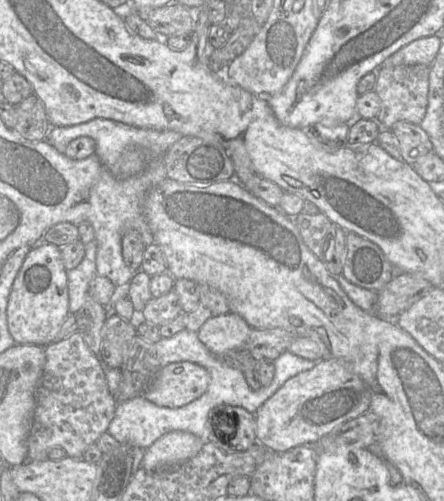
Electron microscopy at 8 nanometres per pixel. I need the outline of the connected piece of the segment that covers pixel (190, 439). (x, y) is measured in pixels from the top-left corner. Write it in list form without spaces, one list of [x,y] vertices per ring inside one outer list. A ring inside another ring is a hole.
[[[168,432],[144,450],[141,468],[156,471],[184,463],[197,455],[203,445],[204,442],[195,434]]]

